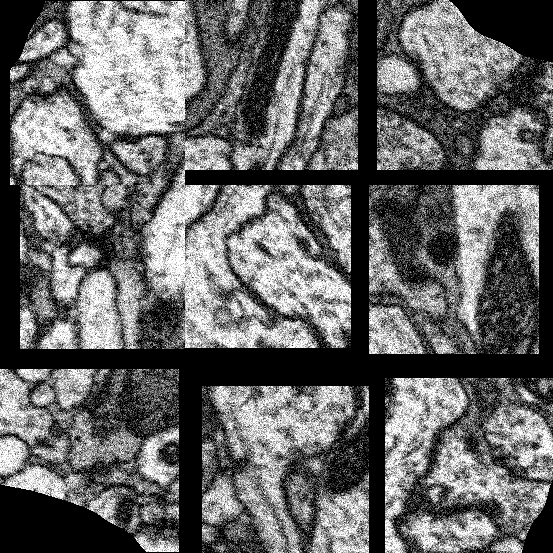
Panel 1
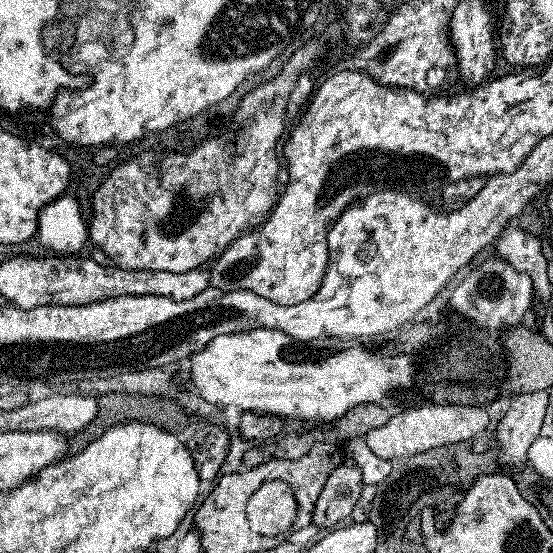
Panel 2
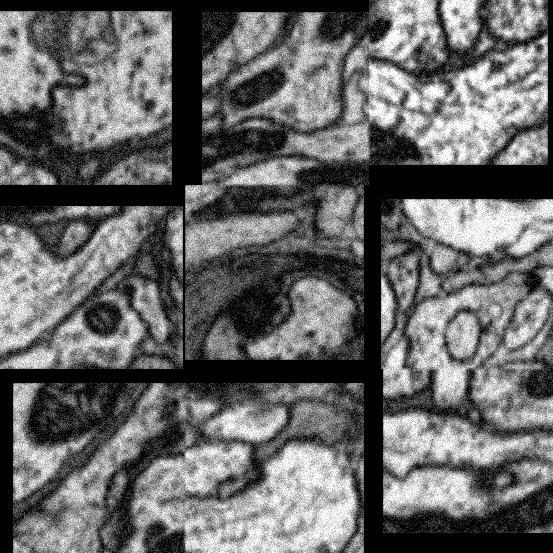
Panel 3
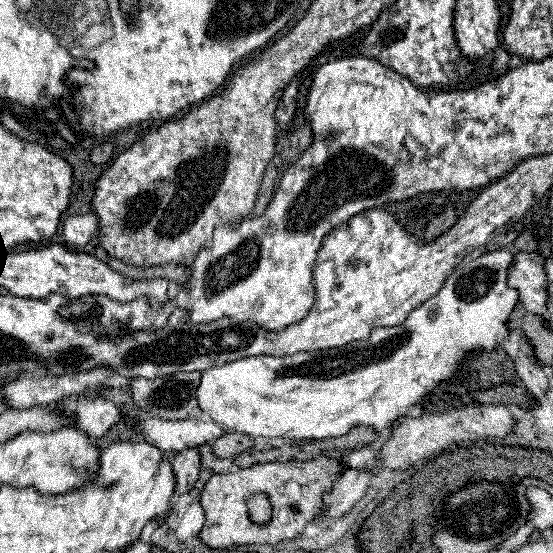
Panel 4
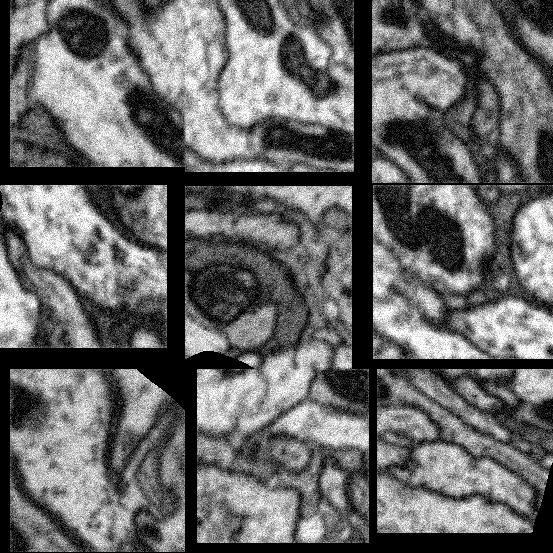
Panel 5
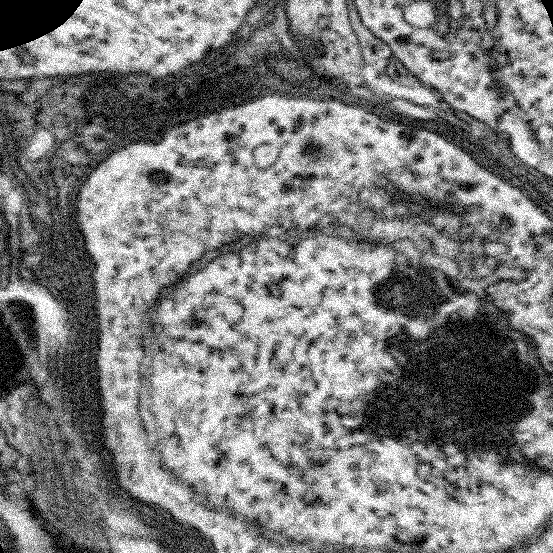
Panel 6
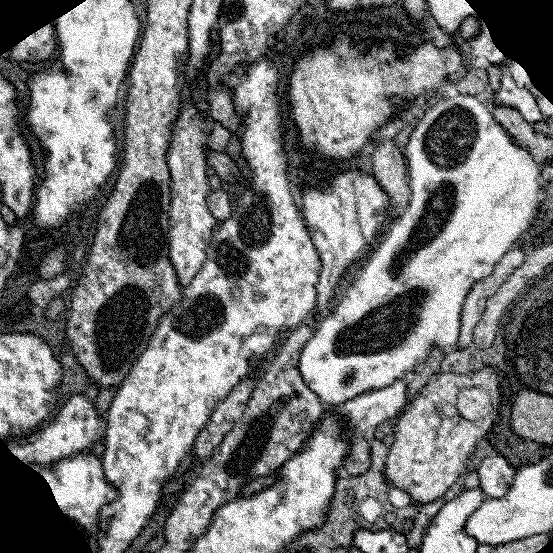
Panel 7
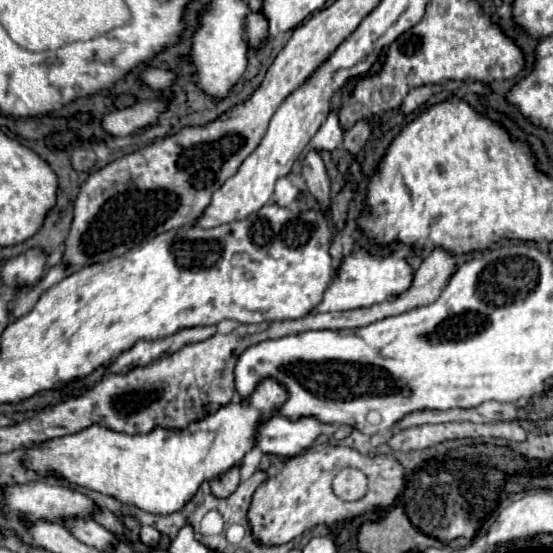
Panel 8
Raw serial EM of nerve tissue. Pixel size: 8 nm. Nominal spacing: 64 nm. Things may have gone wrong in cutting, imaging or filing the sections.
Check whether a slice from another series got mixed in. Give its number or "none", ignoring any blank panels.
6

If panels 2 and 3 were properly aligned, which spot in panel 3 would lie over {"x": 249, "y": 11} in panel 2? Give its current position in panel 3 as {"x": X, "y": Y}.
{"x": 56, "y": 400}

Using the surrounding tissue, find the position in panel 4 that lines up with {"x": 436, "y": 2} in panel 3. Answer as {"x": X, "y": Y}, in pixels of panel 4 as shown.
{"x": 446, "y": 18}

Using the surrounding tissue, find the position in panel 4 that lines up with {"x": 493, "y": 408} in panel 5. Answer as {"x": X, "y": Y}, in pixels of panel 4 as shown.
{"x": 56, "y": 361}

